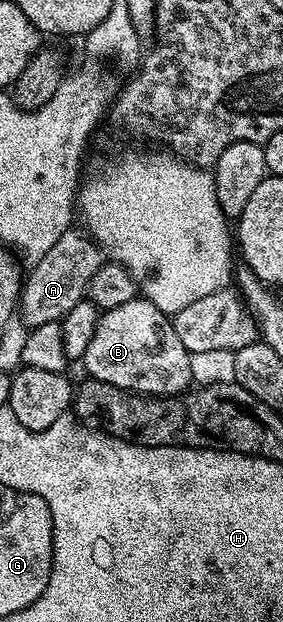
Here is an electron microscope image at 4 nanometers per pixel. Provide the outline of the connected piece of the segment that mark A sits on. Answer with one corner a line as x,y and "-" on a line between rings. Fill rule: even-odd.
70,227
66,233
59,235
55,247
43,255
43,259
32,262
30,273
26,272
19,294
19,317
25,327
34,329
43,323
60,321
75,307
75,303
86,300
91,275
99,271
103,264
103,249
88,232

